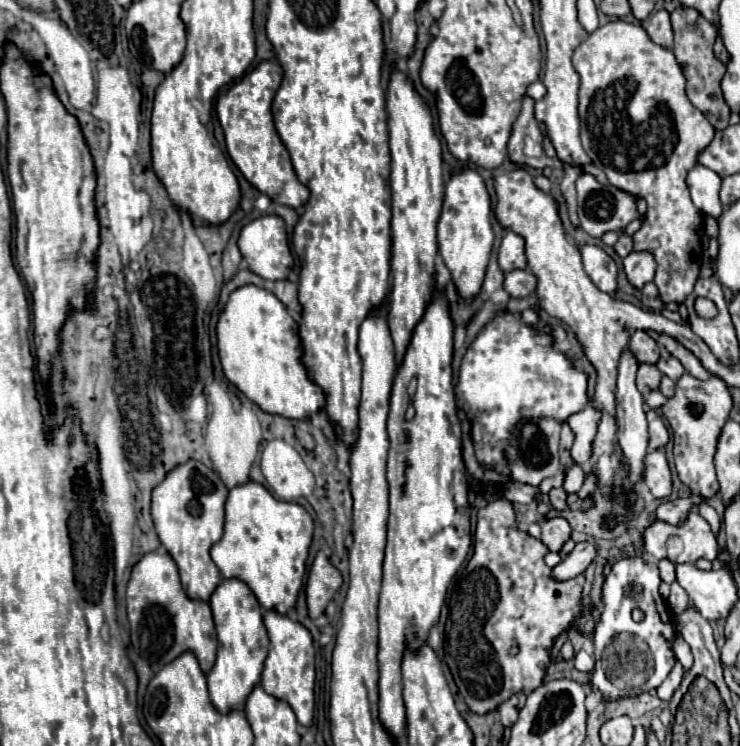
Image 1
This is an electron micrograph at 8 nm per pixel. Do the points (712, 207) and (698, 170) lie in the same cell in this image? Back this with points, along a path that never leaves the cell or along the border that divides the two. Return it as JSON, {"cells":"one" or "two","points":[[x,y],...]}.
{"cells":"one","points":[[709,188]]}

